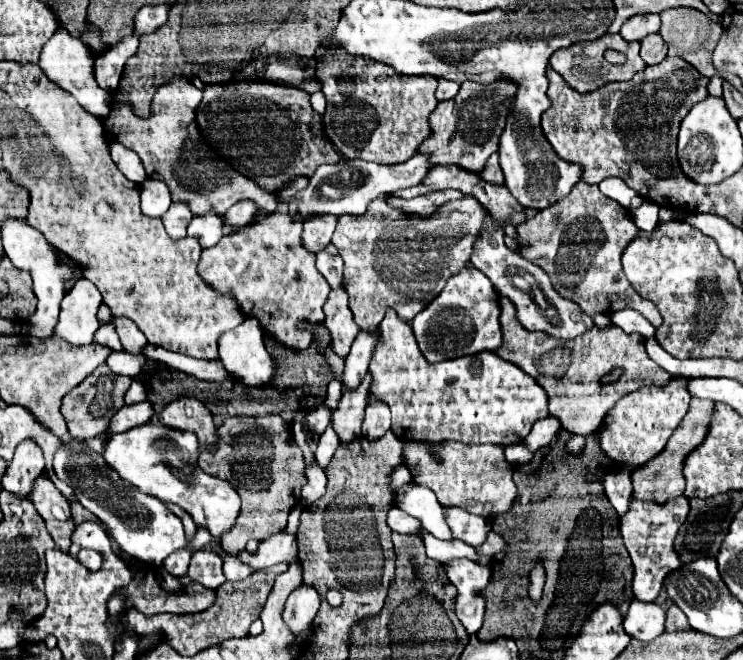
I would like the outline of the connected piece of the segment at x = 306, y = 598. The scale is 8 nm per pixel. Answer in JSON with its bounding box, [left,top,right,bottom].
[282,585,320,635]

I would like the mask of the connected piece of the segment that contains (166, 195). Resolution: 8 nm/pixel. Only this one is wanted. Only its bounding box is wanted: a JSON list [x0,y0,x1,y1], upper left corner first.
[140,179,170,217]

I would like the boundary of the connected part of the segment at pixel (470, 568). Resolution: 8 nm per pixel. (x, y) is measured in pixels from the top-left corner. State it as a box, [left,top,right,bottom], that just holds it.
[446,559,490,635]

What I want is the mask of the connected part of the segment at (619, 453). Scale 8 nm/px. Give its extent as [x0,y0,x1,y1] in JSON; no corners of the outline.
[598,381,690,469]

